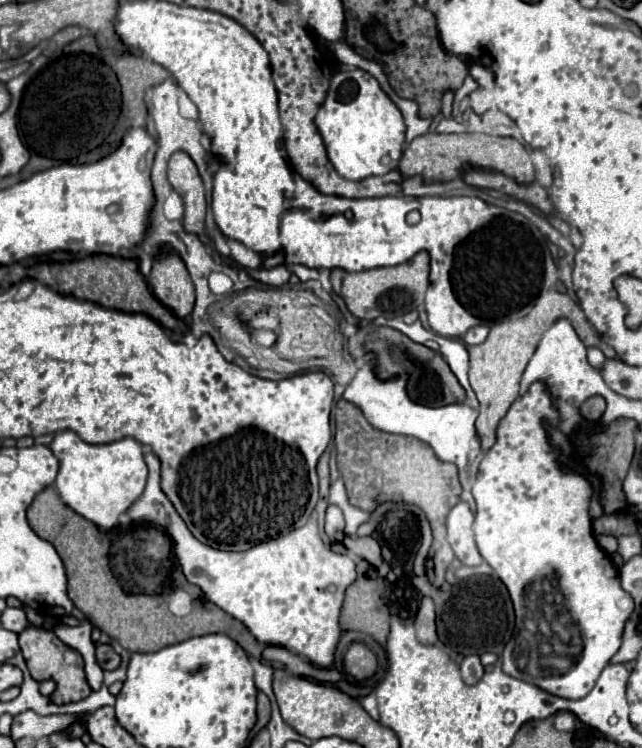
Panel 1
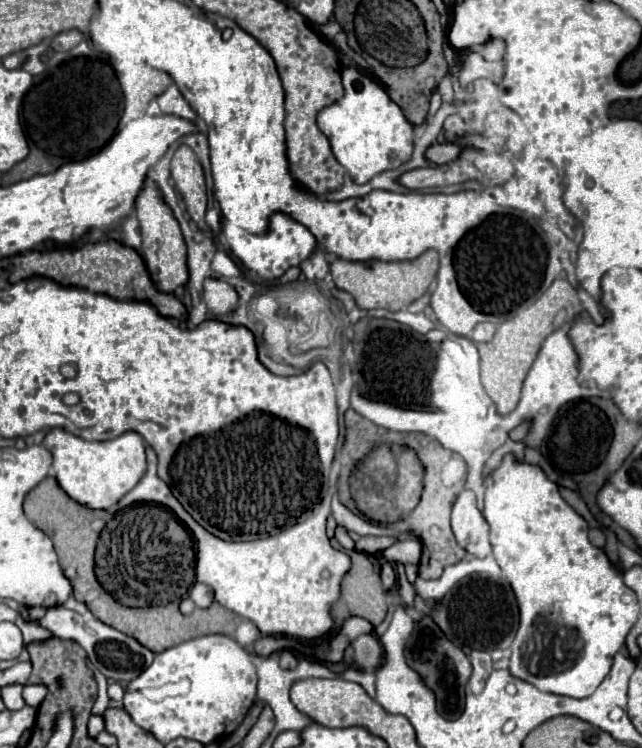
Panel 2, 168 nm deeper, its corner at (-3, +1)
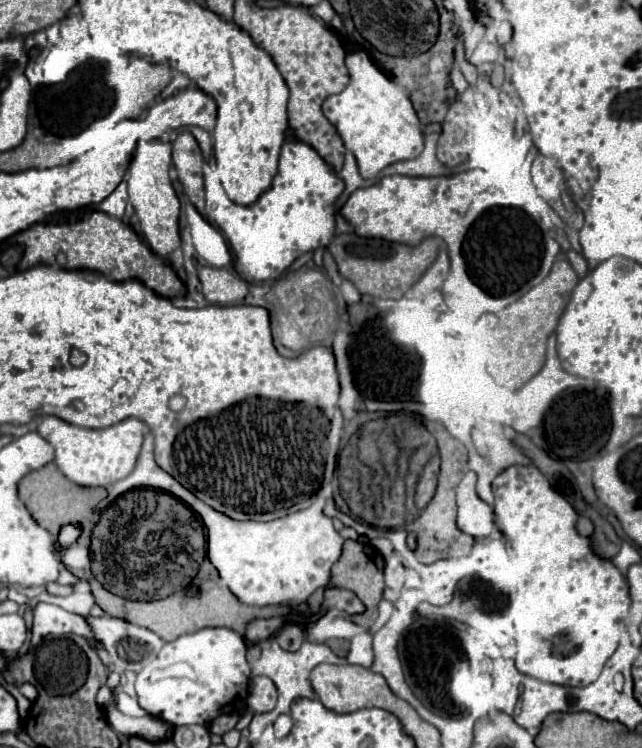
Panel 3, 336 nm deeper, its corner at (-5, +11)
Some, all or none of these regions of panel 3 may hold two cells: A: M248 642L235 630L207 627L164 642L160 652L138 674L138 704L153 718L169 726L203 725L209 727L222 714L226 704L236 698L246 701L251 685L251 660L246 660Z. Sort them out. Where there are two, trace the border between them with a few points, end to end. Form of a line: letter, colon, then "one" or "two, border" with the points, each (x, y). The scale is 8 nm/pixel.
A: one

